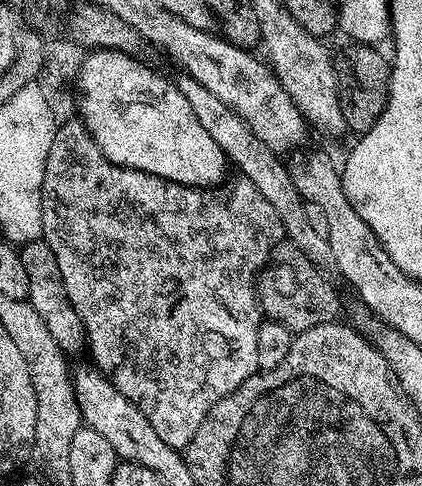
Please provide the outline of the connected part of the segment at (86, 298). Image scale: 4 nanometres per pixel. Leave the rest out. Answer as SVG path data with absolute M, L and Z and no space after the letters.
M74 116L71 122L63 121L61 125L59 125L56 136L52 140L52 149L48 152L48 164L44 168L44 184L42 185L42 238L48 244L48 248L52 248L52 252L56 252L56 264L60 264L60 276L64 276L64 288L68 292L68 300L76 308L76 312L80 316L80 320L86 329L86 345L88 347L88 354L94 357L91 358L93 365L97 366L98 369L109 378L111 384L113 384L125 398L132 404L136 404L136 408L140 408L140 412L144 412L148 424L152 424L152 428L156 428L156 436L160 436L160 440L164 440L164 444L168 444L173 450L179 452L185 451L187 444L190 443L192 436L200 428L200 424L203 420L208 416L210 409L213 408L221 398L234 393L236 388L240 388L240 384L244 384L244 380L248 380L253 374L259 373L258 361L256 360L256 332L260 328L260 324L264 321L264 315L258 305L256 279L258 275L266 269L280 242L280 227L278 224L278 217L276 216L276 208L272 208L272 204L268 204L268 200L264 200L264 196L260 196L260 192L254 187L252 180L248 180L241 176L231 177L229 181L217 188L199 188L197 186L185 186L184 184L169 182L160 176L152 176L143 170L128 170L120 166L111 166L110 161L104 156L104 152L100 152L100 148L96 144L94 137L90 135L86 127L83 126L81 117Z

